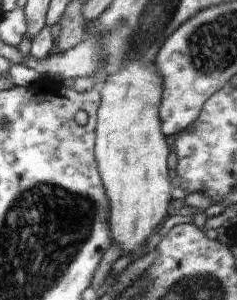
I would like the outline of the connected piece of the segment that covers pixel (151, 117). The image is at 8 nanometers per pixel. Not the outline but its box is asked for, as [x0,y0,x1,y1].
[94,59,173,260]

